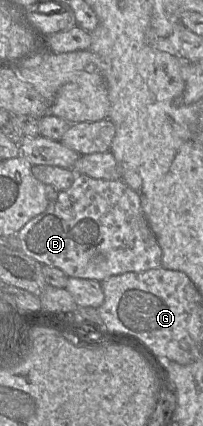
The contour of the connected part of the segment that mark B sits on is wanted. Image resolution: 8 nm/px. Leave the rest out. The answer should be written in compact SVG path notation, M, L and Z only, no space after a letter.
M77 175L72 186L60 191L57 200L51 201L43 213L29 220L16 236L24 254L42 265L59 268L68 277L102 282L111 276L162 267L162 250L143 214L140 198L122 180Z

